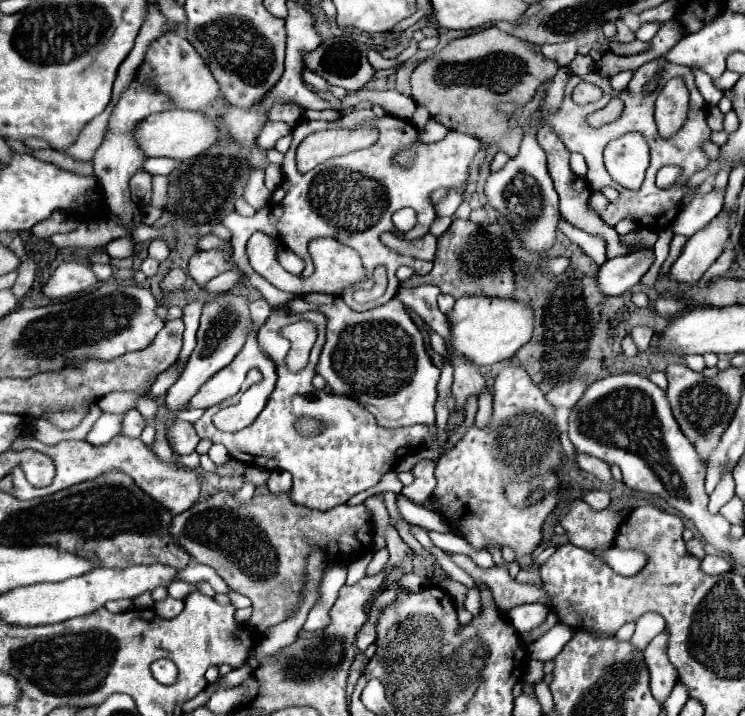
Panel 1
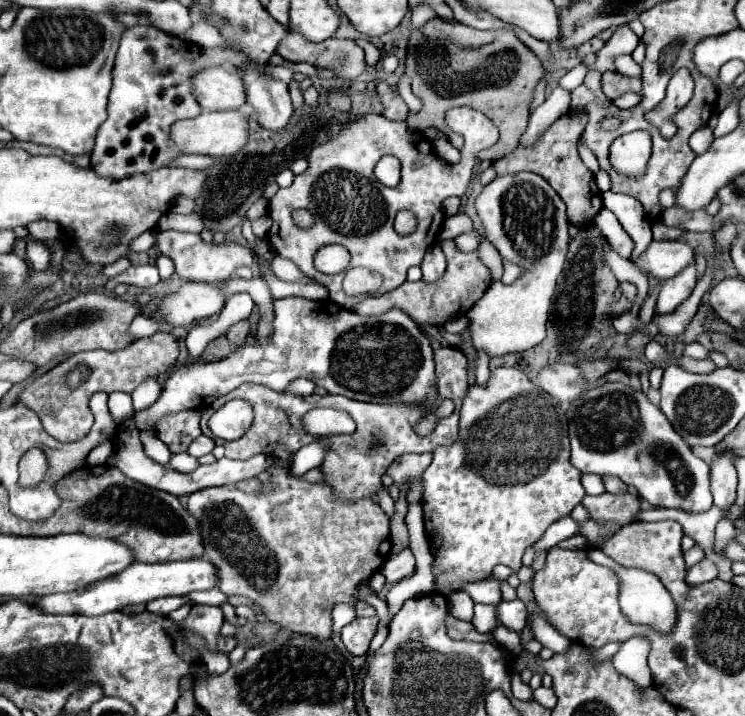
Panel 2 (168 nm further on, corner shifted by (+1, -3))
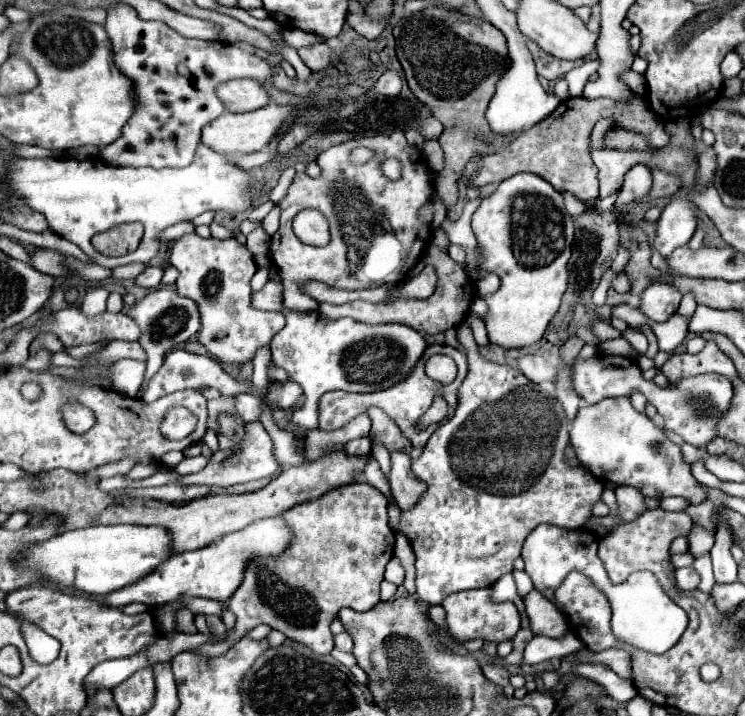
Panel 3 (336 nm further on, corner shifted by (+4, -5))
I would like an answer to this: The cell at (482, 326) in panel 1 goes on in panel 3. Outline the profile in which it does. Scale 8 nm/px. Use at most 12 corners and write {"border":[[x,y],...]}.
{"border":[[518,173],[472,229],[490,343],[542,339],[568,285],[562,193]]}

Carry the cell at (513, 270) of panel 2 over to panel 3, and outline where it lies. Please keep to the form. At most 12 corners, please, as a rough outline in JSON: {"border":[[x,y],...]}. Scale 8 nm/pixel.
{"border":[[488,273],[476,281],[478,297],[494,293],[500,279]]}

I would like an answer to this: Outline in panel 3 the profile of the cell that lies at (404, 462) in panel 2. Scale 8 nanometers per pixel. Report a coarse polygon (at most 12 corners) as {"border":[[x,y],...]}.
{"border":[[368,409],[372,439],[388,451],[412,451],[400,427],[382,411]]}

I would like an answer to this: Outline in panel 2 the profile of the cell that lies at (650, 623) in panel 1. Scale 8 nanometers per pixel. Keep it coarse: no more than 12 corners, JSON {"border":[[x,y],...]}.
{"border":[[643,637],[621,643],[613,655],[615,669],[645,687],[651,645]]}

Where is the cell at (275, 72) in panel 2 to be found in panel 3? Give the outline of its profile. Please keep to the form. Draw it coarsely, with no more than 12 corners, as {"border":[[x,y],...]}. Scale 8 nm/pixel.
{"border":[[110,5],[136,113],[110,165],[186,167],[224,113],[216,87],[270,65]]}

